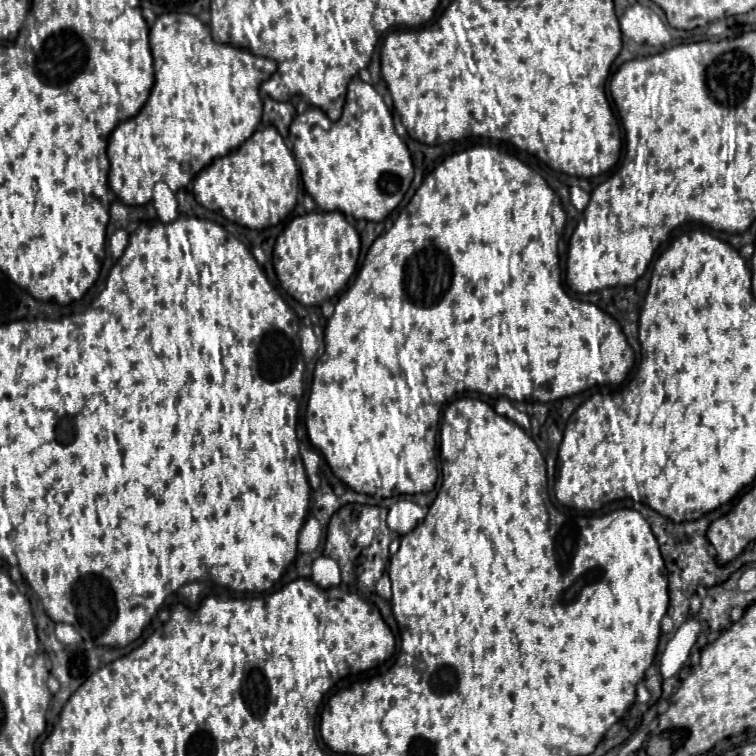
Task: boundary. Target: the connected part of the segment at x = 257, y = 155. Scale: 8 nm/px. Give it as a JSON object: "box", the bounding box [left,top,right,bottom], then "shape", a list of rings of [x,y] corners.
{"box":[194,128,300,230],"shape":[[[264,128],[252,134],[236,152],[214,160],[194,178],[196,202],[208,210],[220,210],[228,220],[264,230],[284,222],[296,206],[300,170],[290,148],[276,128]]]}

